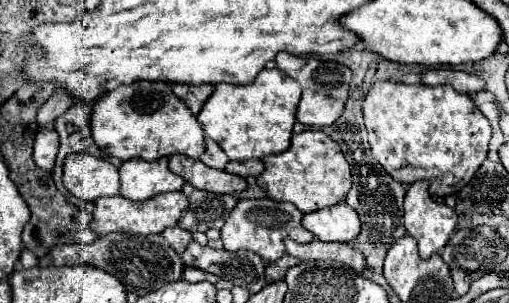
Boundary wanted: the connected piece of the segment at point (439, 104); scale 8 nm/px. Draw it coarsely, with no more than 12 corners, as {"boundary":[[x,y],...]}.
{"boundary":[[376,82],[374,158],[444,198],[486,160],[490,122],[452,86]]}

